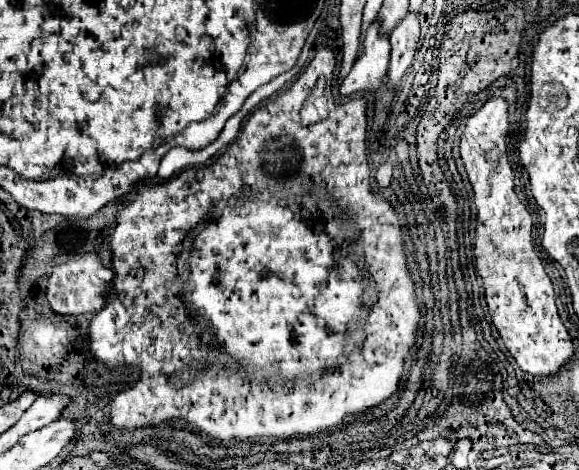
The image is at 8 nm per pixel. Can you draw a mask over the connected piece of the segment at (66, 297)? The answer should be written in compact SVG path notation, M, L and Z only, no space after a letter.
M93 251L91 255L69 259L53 269L47 283L47 301L51 311L57 315L81 315L81 313L95 313L105 305L105 295L113 285L113 271L107 269L101 257Z

